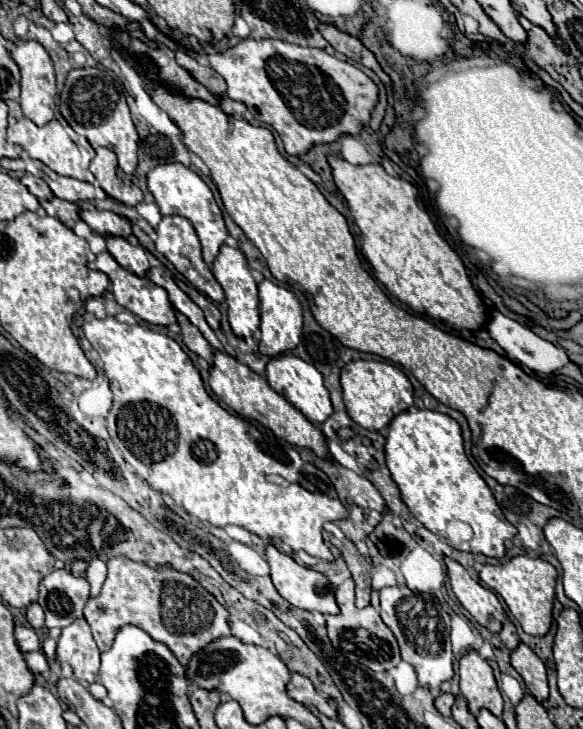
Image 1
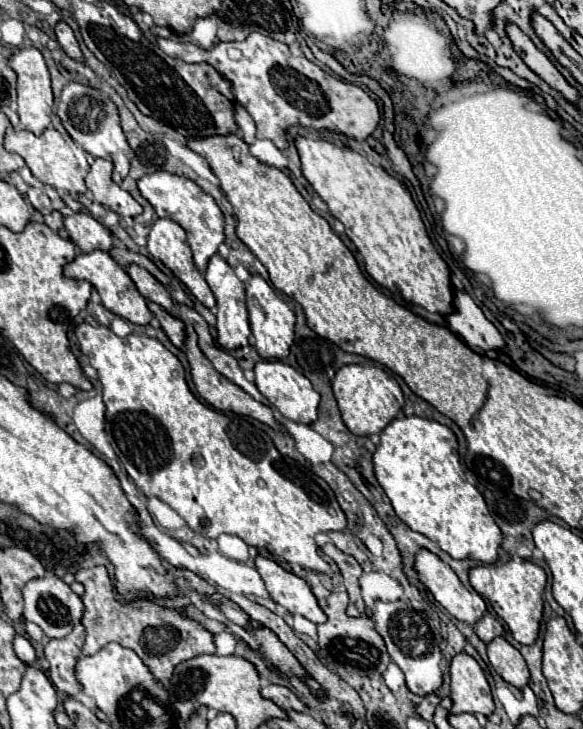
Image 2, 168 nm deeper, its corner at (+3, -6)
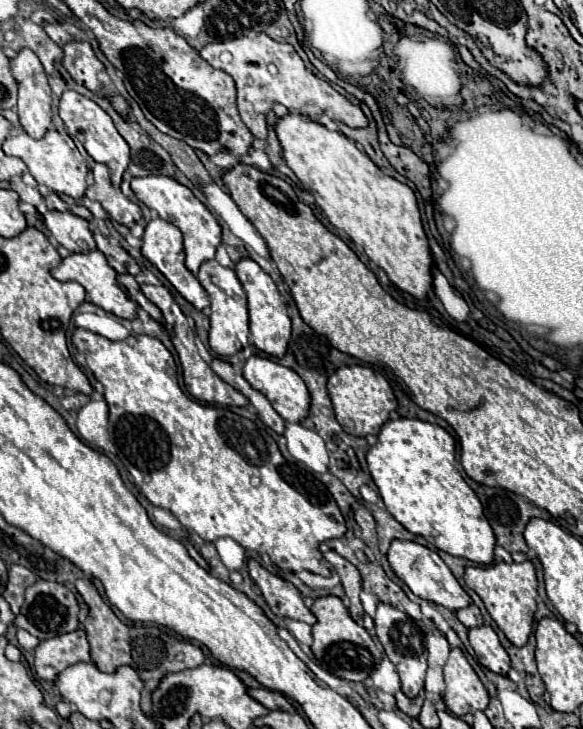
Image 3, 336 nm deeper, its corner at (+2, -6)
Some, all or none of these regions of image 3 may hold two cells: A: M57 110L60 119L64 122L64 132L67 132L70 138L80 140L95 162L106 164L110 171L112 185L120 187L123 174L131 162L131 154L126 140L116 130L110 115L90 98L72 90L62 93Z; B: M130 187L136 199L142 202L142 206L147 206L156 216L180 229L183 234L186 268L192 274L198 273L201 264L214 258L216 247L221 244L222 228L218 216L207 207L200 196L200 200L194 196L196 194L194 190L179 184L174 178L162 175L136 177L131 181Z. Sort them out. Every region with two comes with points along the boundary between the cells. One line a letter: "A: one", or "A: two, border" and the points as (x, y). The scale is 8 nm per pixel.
A: one
B: one

